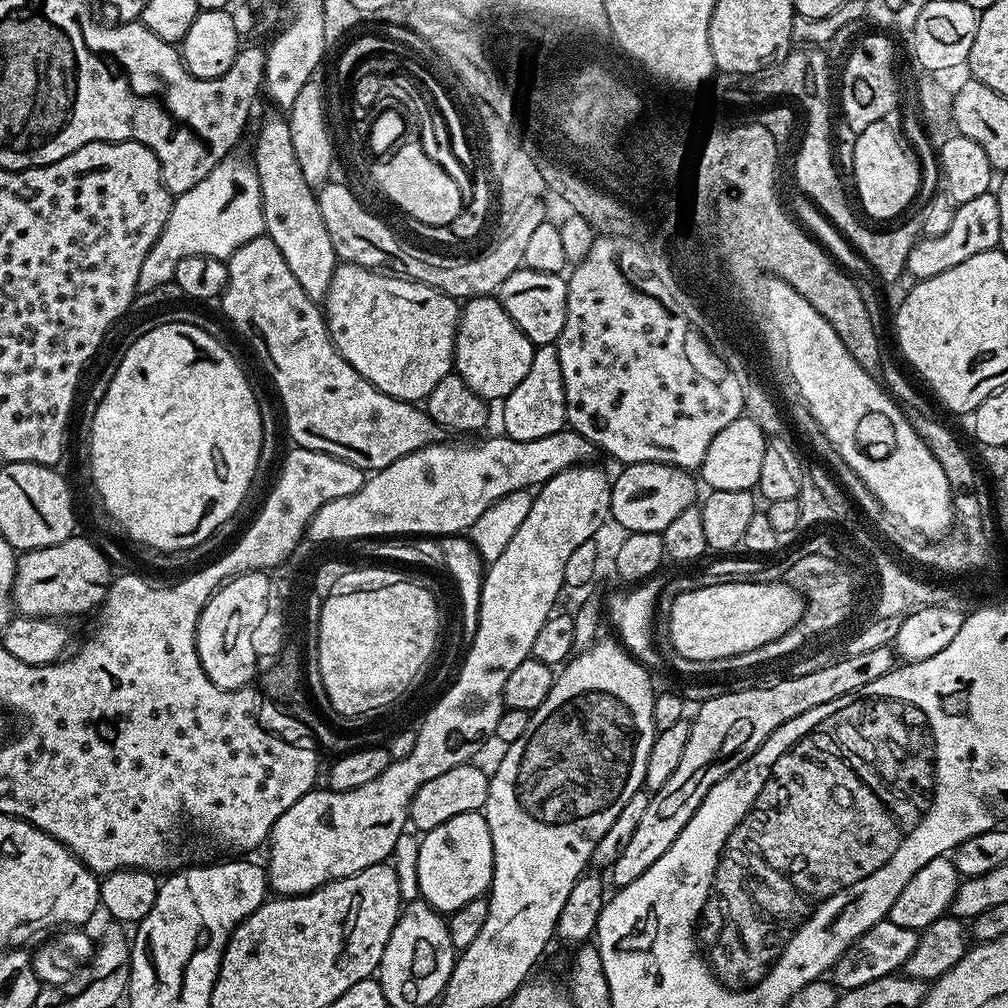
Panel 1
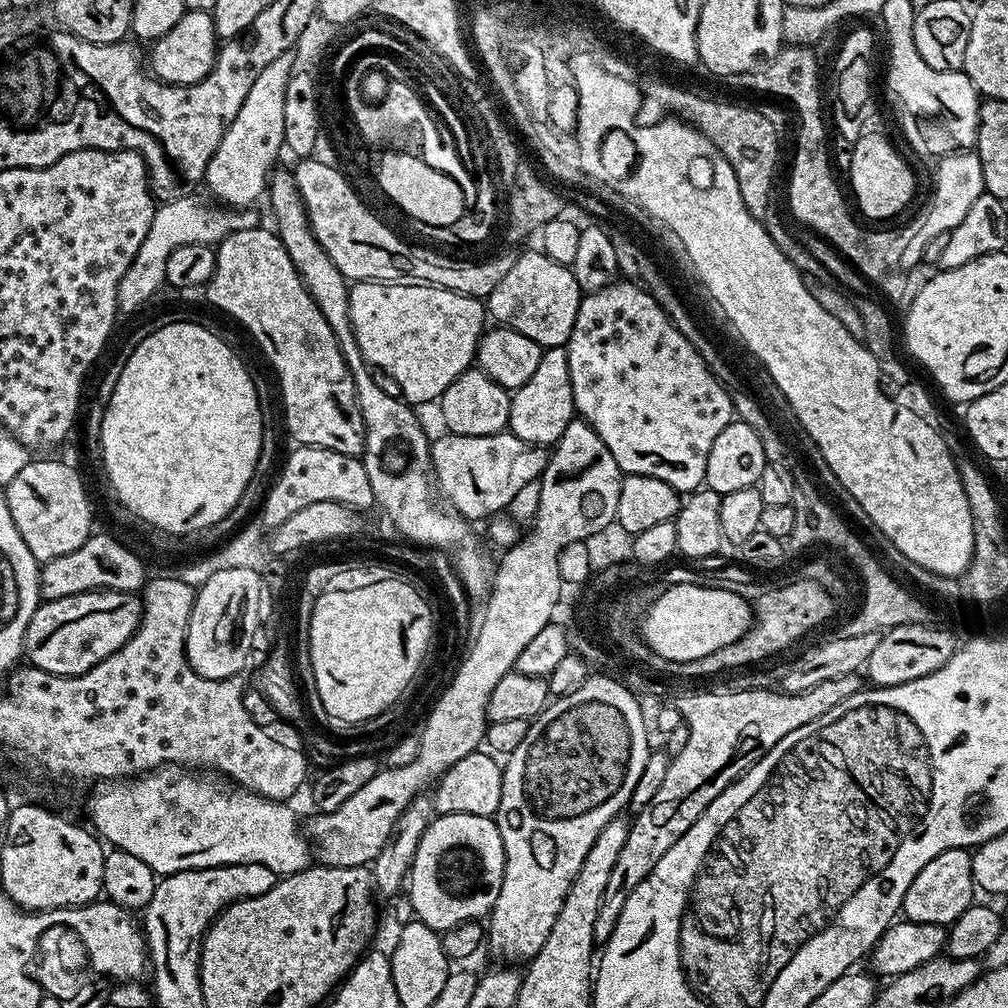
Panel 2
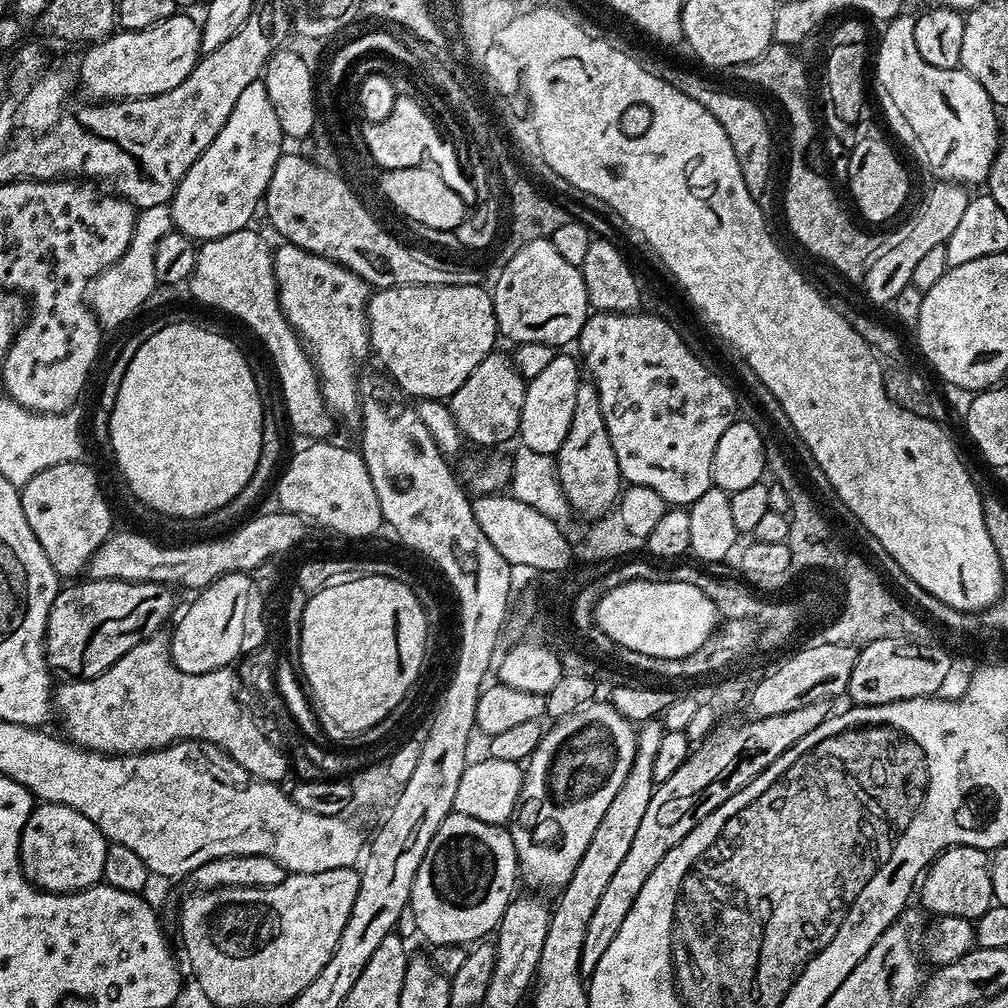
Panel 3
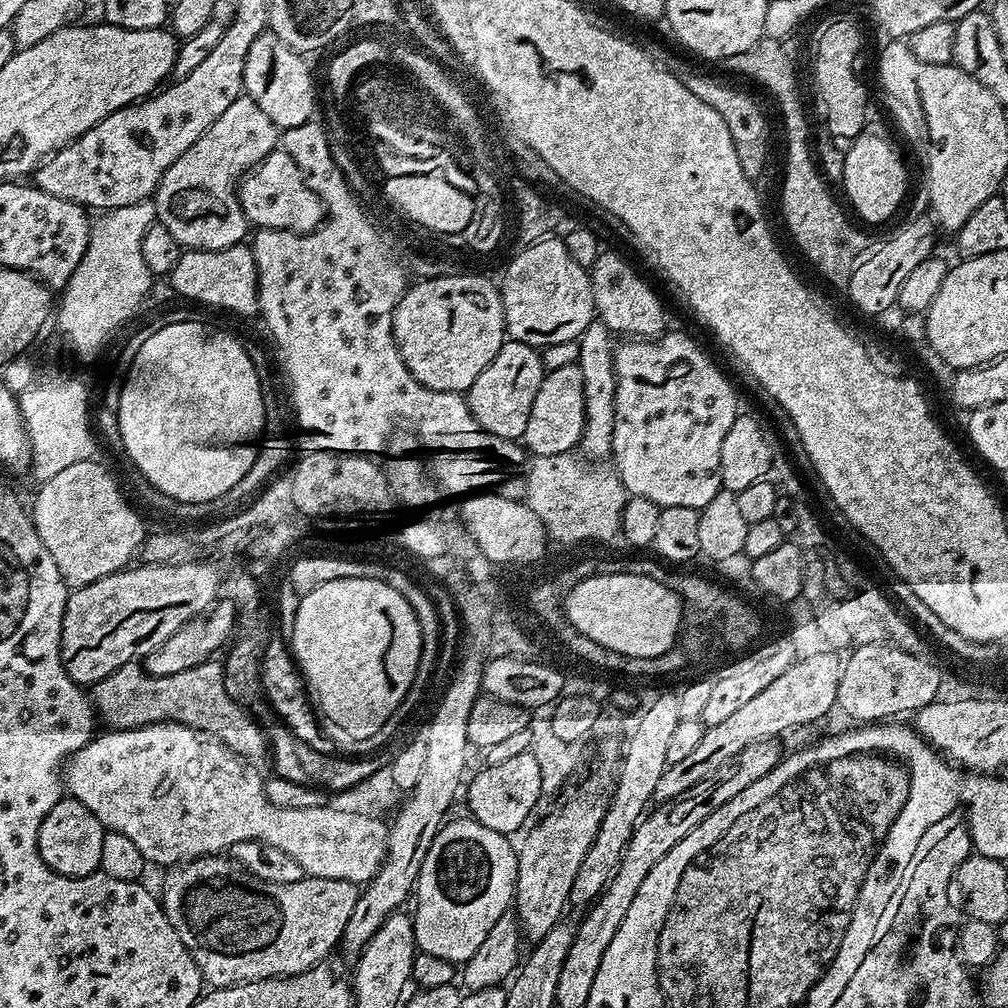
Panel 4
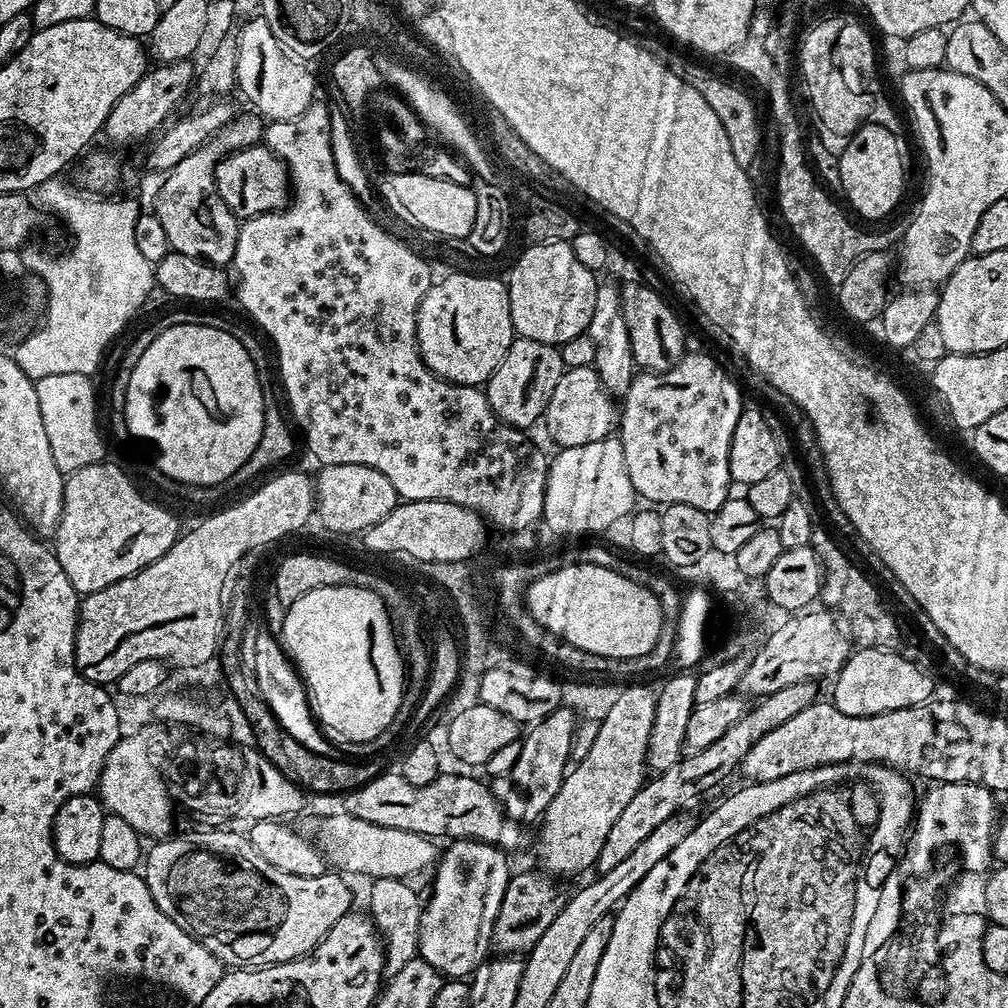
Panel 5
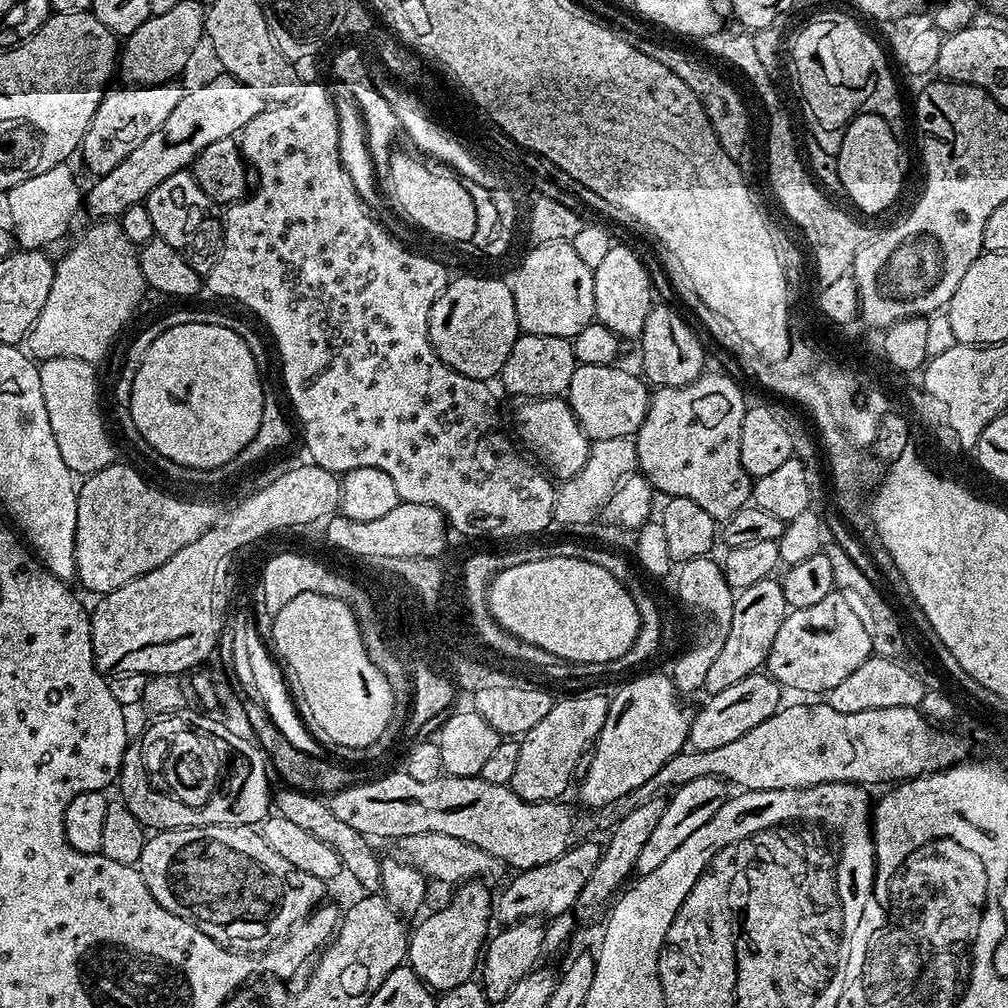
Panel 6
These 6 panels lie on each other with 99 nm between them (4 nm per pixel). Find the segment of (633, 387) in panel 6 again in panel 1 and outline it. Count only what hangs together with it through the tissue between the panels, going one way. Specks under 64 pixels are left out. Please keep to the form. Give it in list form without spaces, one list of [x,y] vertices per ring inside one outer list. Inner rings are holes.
[[[555,344],[539,345],[532,353],[530,370],[526,370],[526,378],[510,390],[510,394],[502,401],[504,408],[503,431],[511,440],[533,440],[546,438],[546,434],[554,434],[566,426],[566,394],[562,382],[562,366],[558,362],[558,350]]]

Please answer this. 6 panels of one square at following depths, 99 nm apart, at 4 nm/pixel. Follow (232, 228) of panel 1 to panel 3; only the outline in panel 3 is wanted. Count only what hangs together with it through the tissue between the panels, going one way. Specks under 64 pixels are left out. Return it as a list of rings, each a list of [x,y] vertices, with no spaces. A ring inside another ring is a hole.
[[[159,204],[139,209],[134,234],[126,252],[102,274],[92,279],[92,287],[88,289],[87,301],[93,316],[101,325],[116,328],[124,324],[135,312],[139,313],[150,292],[157,286],[154,274],[154,250],[158,242],[168,232],[173,231],[172,209],[168,204]]]

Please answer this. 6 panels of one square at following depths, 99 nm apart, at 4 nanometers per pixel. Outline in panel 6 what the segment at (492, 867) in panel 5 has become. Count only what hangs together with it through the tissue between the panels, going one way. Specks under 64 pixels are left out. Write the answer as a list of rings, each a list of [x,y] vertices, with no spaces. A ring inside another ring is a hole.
[[[479,879],[467,881],[455,889],[452,901],[445,908],[440,908],[429,920],[421,922],[411,929],[408,938],[407,963],[421,976],[432,989],[439,994],[462,982],[473,979],[478,961],[489,939],[488,919],[494,916],[494,892],[487,888],[487,883]]]

